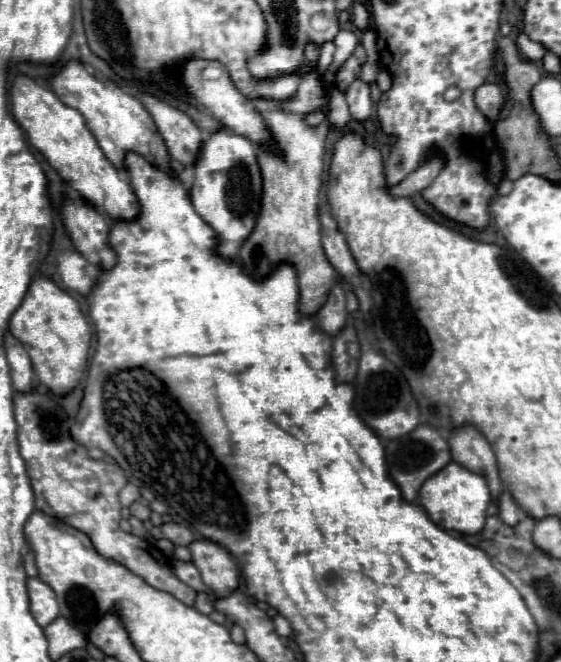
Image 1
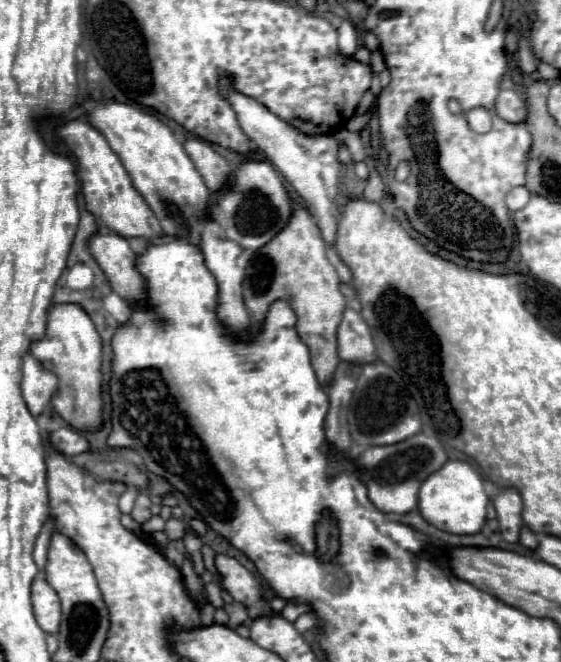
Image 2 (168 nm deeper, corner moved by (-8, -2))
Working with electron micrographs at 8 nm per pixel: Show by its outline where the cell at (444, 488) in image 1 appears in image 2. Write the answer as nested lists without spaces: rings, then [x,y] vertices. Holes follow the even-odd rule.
[[[447,460],[441,470],[431,474],[419,488],[419,510],[423,518],[439,530],[451,534],[477,534],[487,522],[489,498],[483,488],[481,474],[461,460]]]

